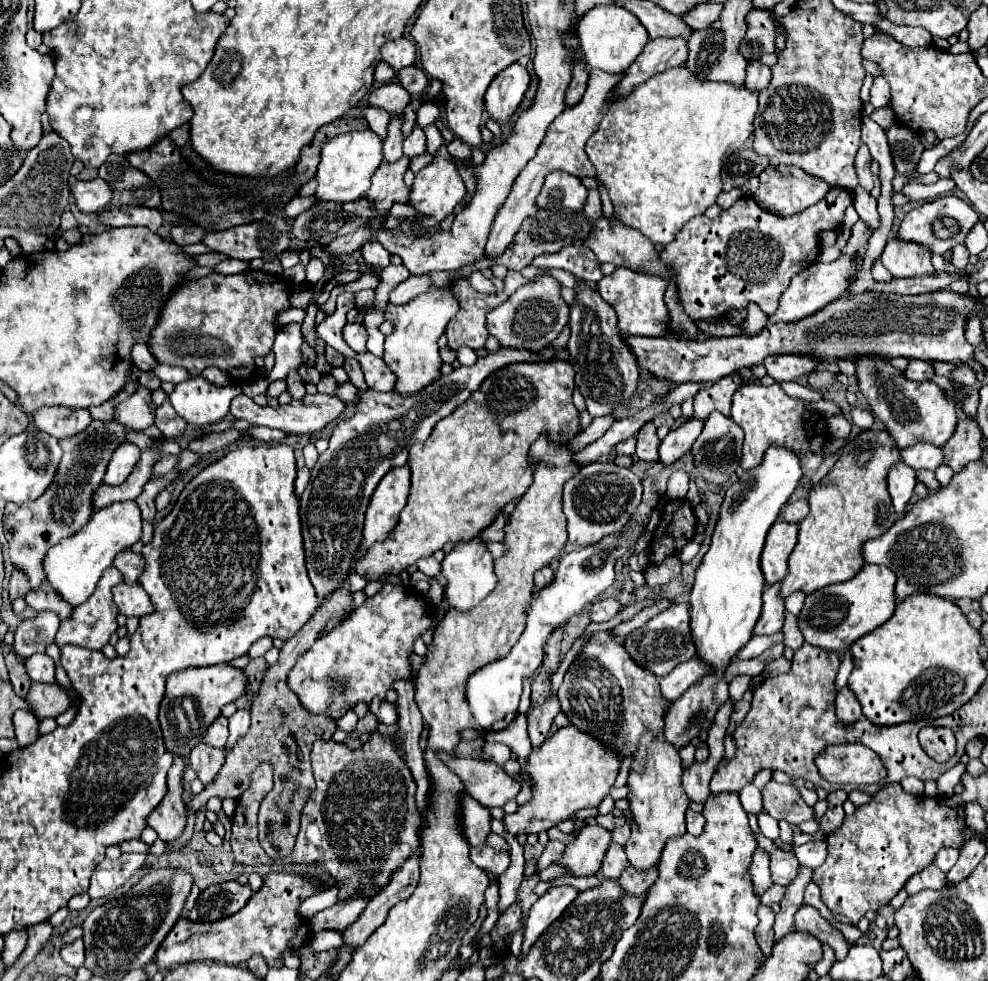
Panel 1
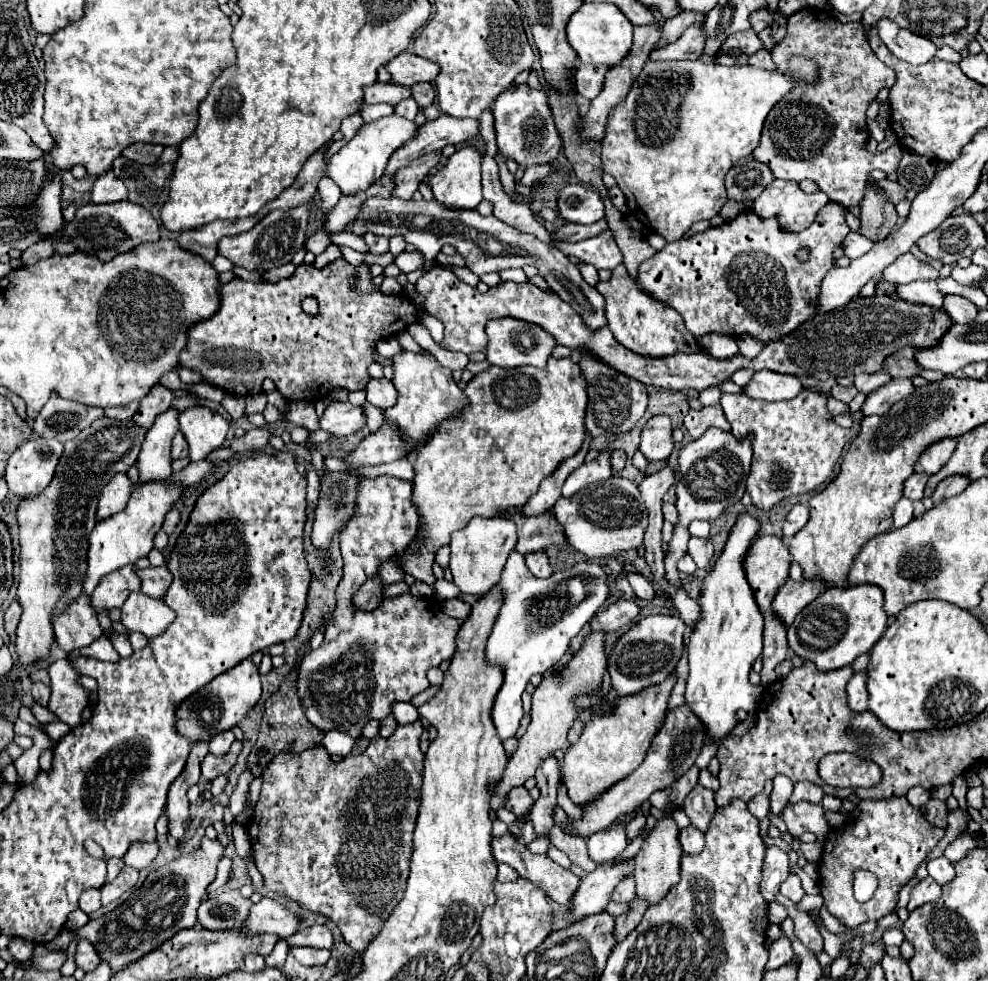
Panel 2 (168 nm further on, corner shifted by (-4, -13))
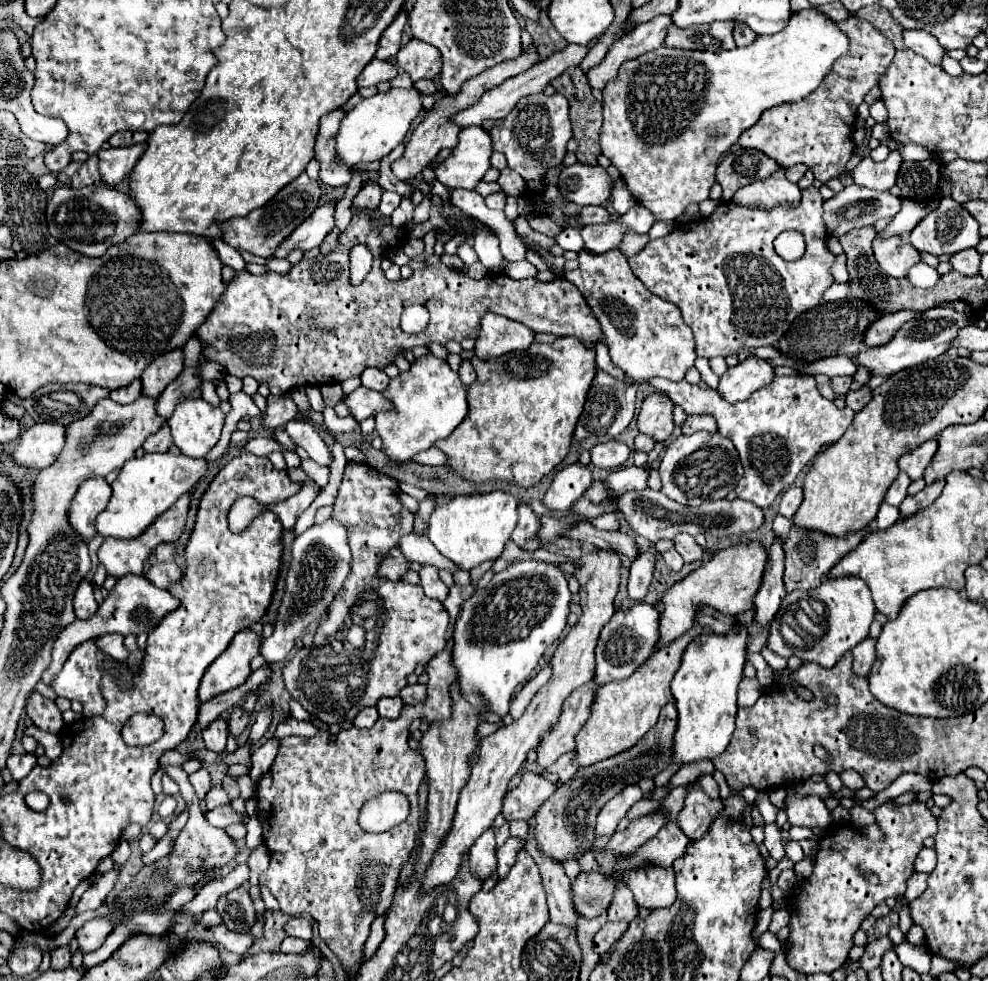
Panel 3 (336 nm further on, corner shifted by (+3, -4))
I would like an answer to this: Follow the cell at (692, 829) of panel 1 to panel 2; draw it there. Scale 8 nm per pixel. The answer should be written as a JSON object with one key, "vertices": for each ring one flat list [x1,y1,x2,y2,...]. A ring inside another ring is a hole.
{"vertices":[[689,825,689,827,681,829,679,841,681,841,683,853,699,853,705,847,705,833,699,831,697,827]]}

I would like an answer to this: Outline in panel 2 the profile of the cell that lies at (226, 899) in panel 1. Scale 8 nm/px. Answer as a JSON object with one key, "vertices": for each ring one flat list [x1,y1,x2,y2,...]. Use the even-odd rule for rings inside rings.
{"vertices":[[237,889,223,891,219,895,207,897,199,907,197,923,205,929,233,929,241,927,249,917,253,901,243,897]]}

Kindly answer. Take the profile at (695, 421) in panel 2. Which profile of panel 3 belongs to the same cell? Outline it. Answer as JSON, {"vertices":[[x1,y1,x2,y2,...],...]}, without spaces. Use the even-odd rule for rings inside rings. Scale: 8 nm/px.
{"vertices":[[688,416,688,420,682,426,682,434,694,434,694,432,716,432,714,420,710,416]]}

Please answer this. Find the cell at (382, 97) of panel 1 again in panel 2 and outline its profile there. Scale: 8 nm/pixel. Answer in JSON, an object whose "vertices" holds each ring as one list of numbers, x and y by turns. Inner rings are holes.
{"vertices":[[373,83,365,87,365,103,375,105,375,103,387,103,387,105,397,105,403,99,407,99,411,93,407,87,393,85,393,83]]}

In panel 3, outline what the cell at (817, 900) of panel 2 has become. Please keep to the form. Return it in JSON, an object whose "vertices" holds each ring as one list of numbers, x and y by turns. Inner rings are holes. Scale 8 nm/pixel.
{"vertices":[[787,911,774,912,768,930,777,933,781,928,787,926,789,922,789,913]]}

